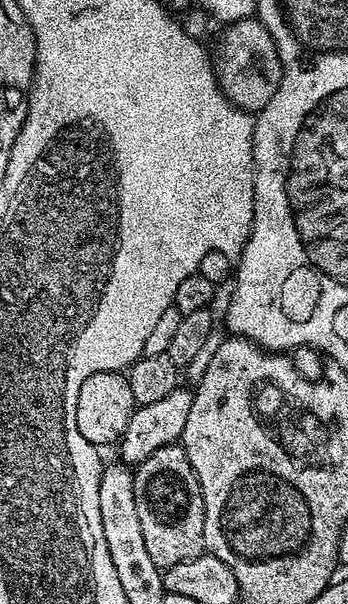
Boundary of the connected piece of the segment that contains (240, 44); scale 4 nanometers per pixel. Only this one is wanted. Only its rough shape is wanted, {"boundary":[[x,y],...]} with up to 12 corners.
{"boundary":[[259,18],[223,27],[212,69],[238,109],[259,112],[282,80]]}

